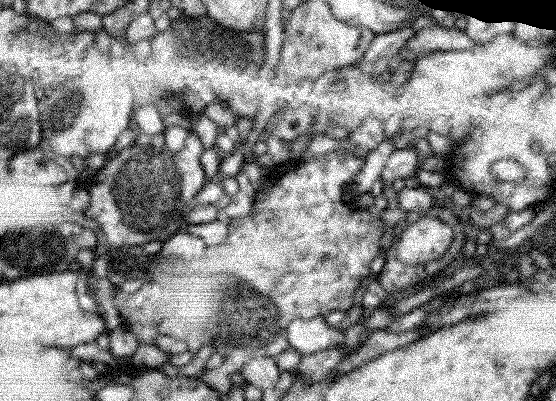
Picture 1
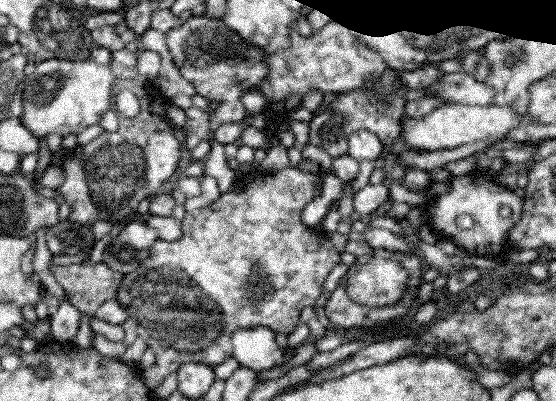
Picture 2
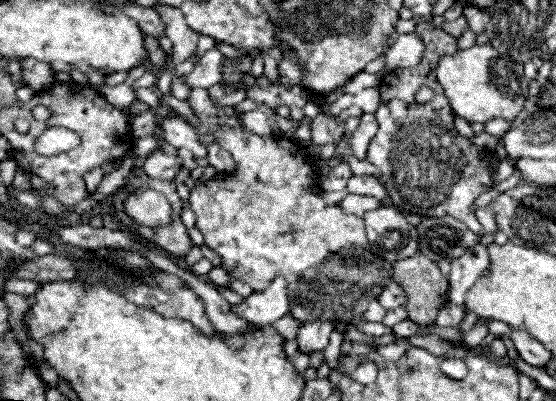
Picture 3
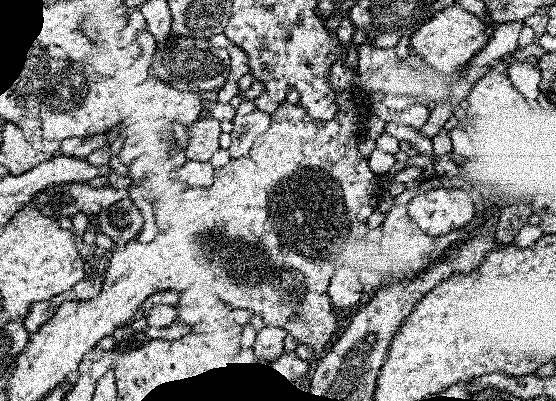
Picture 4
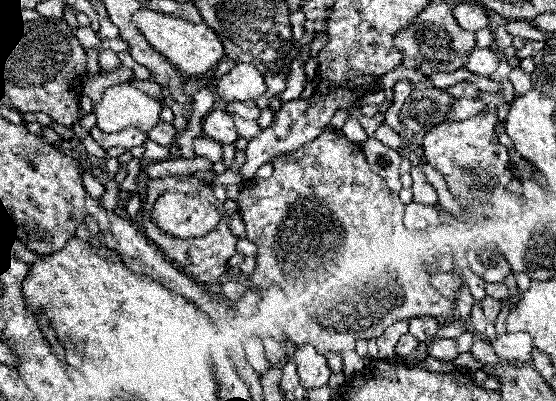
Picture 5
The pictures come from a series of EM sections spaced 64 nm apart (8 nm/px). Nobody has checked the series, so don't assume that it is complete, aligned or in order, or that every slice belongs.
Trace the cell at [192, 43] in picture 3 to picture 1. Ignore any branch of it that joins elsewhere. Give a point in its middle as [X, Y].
[384, 48]

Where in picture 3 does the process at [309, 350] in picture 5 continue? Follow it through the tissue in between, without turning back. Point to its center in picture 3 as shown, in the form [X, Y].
[312, 336]

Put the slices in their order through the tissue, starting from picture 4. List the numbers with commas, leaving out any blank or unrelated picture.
4, 5, 2, 1, 3

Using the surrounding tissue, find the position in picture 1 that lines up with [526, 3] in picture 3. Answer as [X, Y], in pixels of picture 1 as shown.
[26, 31]

